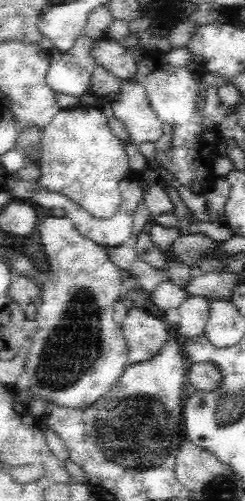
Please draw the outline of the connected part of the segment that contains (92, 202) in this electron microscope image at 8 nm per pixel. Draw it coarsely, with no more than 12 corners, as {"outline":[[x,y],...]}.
{"outline":[[98,107],[44,127],[40,189],[96,219],[122,205],[128,147]]}

